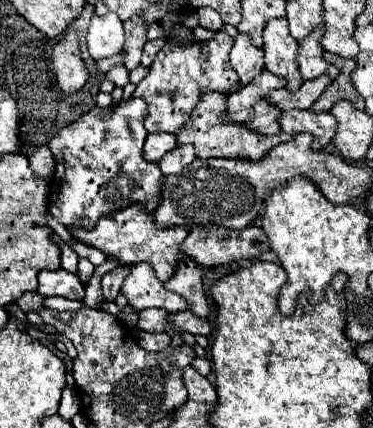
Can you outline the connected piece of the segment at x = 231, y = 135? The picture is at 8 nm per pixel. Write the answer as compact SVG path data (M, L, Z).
M205 91L205 95L201 95L201 101L197 103L189 123L177 133L179 145L185 145L185 143L195 145L197 157L201 157L201 159L211 159L211 157L239 159L241 157L241 159L249 159L249 161L259 161L279 143L293 139L293 135L287 135L287 133L279 133L273 137L257 135L257 133L249 131L243 123L229 123L225 119L225 115L227 115L227 95Z

